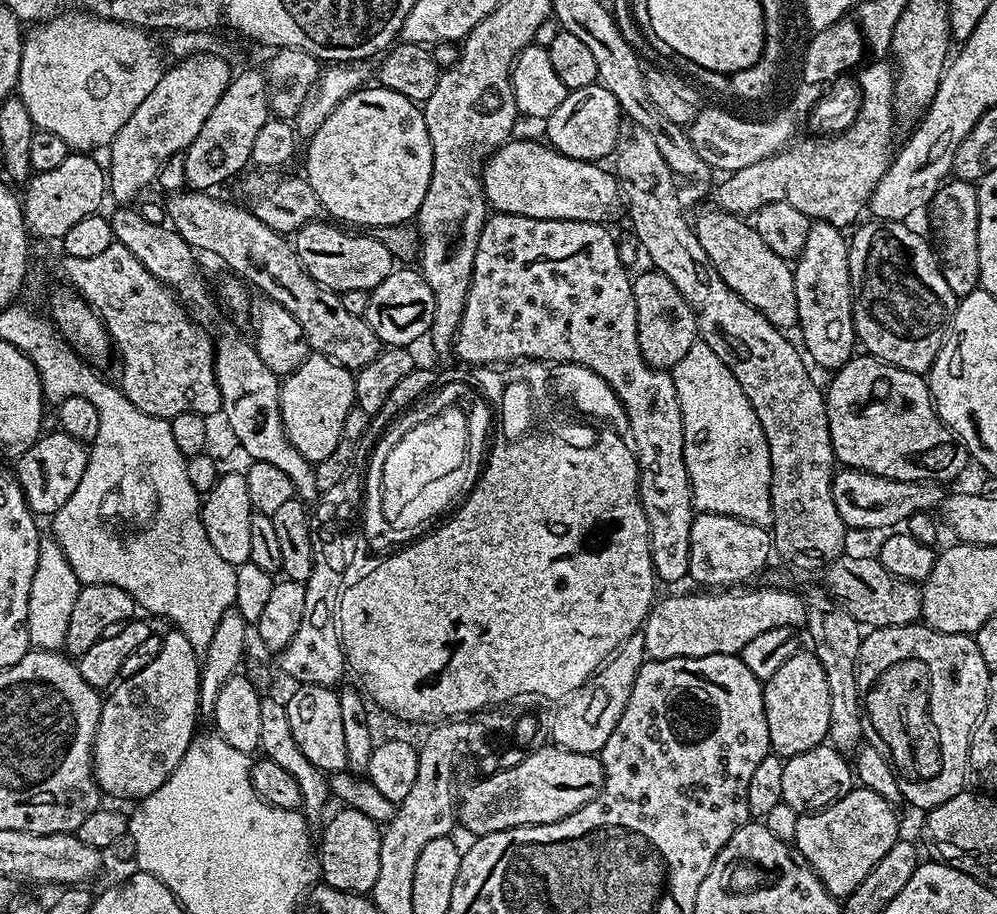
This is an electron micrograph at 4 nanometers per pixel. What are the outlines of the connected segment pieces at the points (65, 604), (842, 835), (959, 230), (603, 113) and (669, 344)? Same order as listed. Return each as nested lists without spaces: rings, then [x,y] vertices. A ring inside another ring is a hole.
[[[41,539],[34,582],[30,582],[28,643],[33,649],[41,652],[63,649],[66,626],[70,626],[70,613],[74,611],[74,602],[78,602],[81,587],[79,578],[74,574],[74,570],[70,570],[70,562],[66,562],[66,554],[62,554],[55,539]]]
[[[863,786],[853,787],[822,811],[801,814],[794,846],[830,895],[846,898],[862,883],[866,874],[882,862],[886,850],[890,850],[901,835],[896,811],[882,794],[874,794],[874,790]]]
[[[955,178],[945,181],[931,200],[928,214],[938,226],[941,248],[939,248],[938,258],[947,286],[958,298],[974,292],[980,281],[976,184],[973,181]]]
[[[599,82],[590,86],[573,88],[566,98],[562,98],[558,110],[550,114],[546,121],[548,127],[547,143],[575,160],[603,161],[603,156],[611,157],[615,153],[621,139],[620,120],[622,113],[618,106],[618,98],[610,94]]]
[[[647,270],[633,279],[634,306],[638,318],[638,346],[642,350],[642,358],[652,368],[670,370],[678,362],[682,362],[686,350],[697,343],[696,316],[690,310],[686,298],[678,294],[674,282],[666,278],[666,274],[655,270]]]

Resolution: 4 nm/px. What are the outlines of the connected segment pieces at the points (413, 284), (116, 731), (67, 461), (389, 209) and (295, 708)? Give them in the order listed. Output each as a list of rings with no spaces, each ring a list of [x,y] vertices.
[[[400,266],[392,271],[377,288],[368,293],[368,305],[364,311],[364,321],[378,334],[381,345],[402,348],[405,346],[415,345],[415,340],[420,340],[429,335],[432,331],[434,322],[434,290],[424,281],[424,276],[415,267]]]
[[[179,630],[161,639],[158,658],[150,662],[138,674],[123,677],[103,697],[100,705],[100,717],[98,718],[98,730],[92,747],[92,774],[96,777],[96,784],[100,787],[105,797],[117,796],[120,800],[132,800],[139,802],[144,797],[154,794],[170,774],[182,762],[188,747],[192,745],[197,735],[196,716],[200,711],[200,666],[202,660],[190,646],[190,638]]]
[[[59,430],[41,435],[39,440],[30,446],[21,456],[15,457],[14,471],[16,480],[22,486],[22,494],[26,498],[28,508],[37,517],[51,517],[62,506],[66,506],[66,498],[74,494],[78,482],[82,482],[82,474],[88,465],[89,449],[85,441],[70,438],[70,434]]]
[[[365,86],[351,92],[345,100],[338,102],[338,106],[334,106],[326,122],[318,126],[307,144],[308,157],[304,160],[303,171],[308,185],[314,190],[321,209],[327,215],[329,212],[334,216],[332,218],[335,221],[345,225],[358,224],[362,230],[404,226],[415,217],[422,206],[422,198],[426,198],[432,169],[432,147],[430,134],[426,130],[424,109],[417,101],[394,90]]]
[[[300,684],[297,689],[292,697],[287,697],[286,707],[298,750],[302,750],[302,754],[306,754],[306,758],[310,758],[310,762],[314,762],[314,766],[325,774],[345,771],[348,759],[339,695],[327,684]]]

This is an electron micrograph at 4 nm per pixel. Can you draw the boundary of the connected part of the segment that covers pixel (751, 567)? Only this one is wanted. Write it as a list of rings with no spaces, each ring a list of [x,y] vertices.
[[[697,511],[690,526],[688,576],[708,590],[726,590],[740,586],[743,580],[759,574],[774,552],[772,533],[763,524],[751,524],[717,512]]]

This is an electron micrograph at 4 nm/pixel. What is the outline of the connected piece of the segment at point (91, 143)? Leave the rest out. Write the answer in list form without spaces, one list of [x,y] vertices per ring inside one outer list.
[[[88,10],[65,11],[53,20],[35,25],[32,33],[24,36],[24,49],[20,63],[18,97],[29,111],[36,128],[58,134],[72,150],[92,150],[111,145],[122,126],[129,121],[134,110],[149,97],[162,73],[160,52],[149,33],[134,24],[107,20]]]

